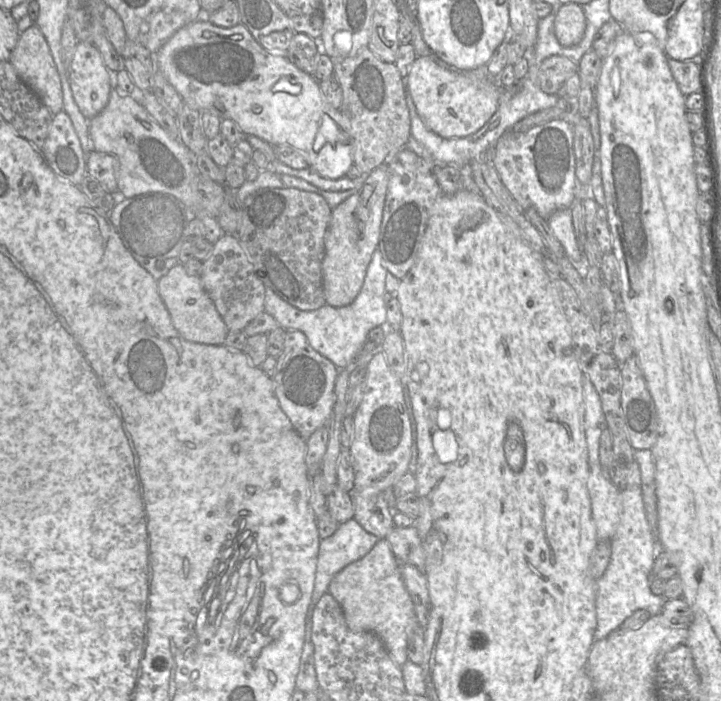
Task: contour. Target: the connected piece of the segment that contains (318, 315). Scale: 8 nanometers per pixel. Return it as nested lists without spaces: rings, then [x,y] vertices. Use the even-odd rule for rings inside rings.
[[[378,247],[367,267],[363,285],[355,300],[344,307],[324,305],[316,310],[300,310],[284,301],[271,289],[266,288],[264,312],[273,316],[281,328],[299,330],[305,334],[310,345],[333,362],[340,370],[350,370],[360,354],[369,332],[387,321],[385,281],[388,270]]]

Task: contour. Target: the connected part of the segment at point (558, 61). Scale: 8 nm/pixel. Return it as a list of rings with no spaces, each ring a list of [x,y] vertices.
[[[554,55],[544,59],[538,71],[539,88],[547,94],[556,94],[565,82],[578,73],[577,64],[566,57]]]

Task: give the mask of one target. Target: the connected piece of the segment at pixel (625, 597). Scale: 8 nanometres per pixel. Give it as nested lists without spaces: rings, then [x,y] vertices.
[[[583,374],[584,431],[588,448],[587,488],[597,541],[608,541],[611,557],[608,567],[596,583],[595,629],[593,641],[604,639],[617,630],[635,611],[644,609],[651,616],[661,614],[666,599],[650,590],[651,574],[657,553],[657,541],[648,524],[641,488],[639,465],[633,457],[624,487],[616,487],[606,476],[599,458],[602,432],[607,428],[600,397],[590,379]]]

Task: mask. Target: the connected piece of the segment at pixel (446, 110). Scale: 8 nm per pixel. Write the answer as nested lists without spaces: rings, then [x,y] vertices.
[[[436,55],[417,57],[405,81],[424,125],[446,139],[464,138],[478,132],[497,111],[503,93],[486,66],[463,71],[449,66]]]

